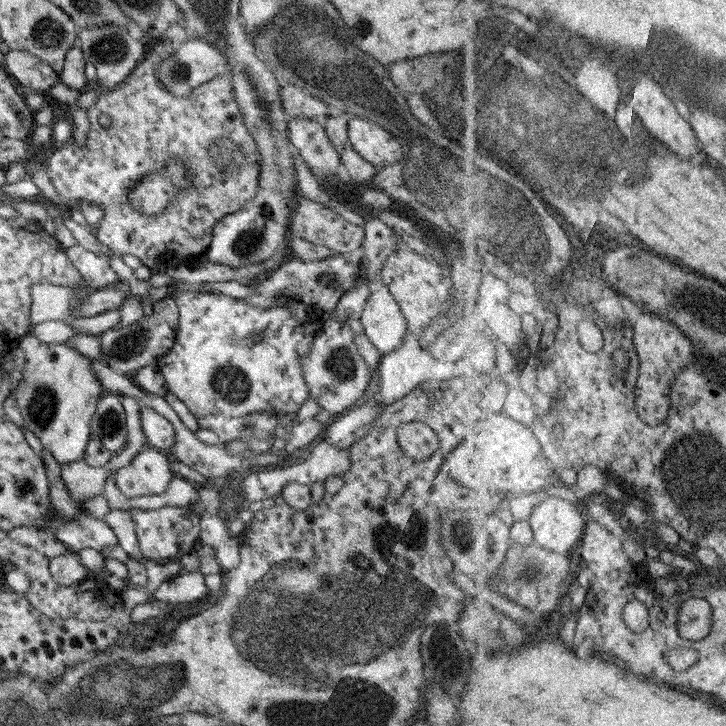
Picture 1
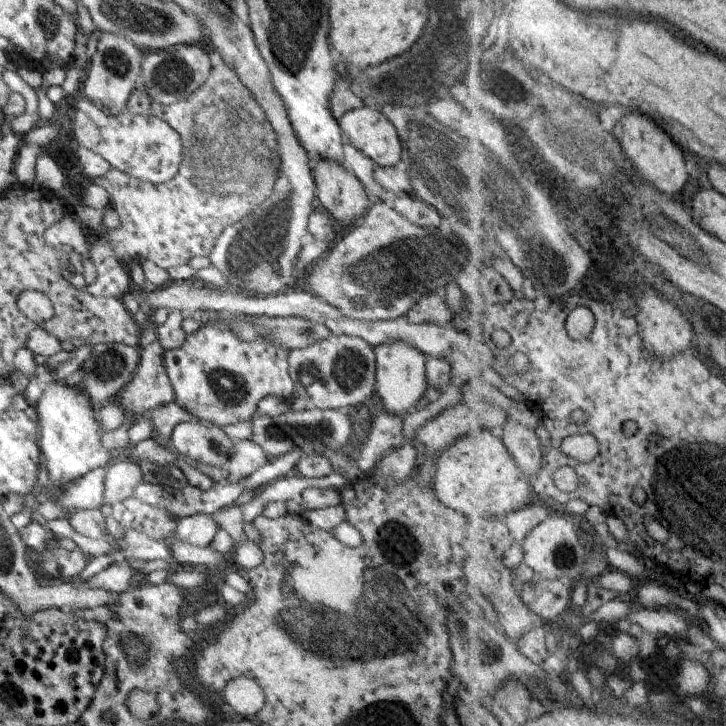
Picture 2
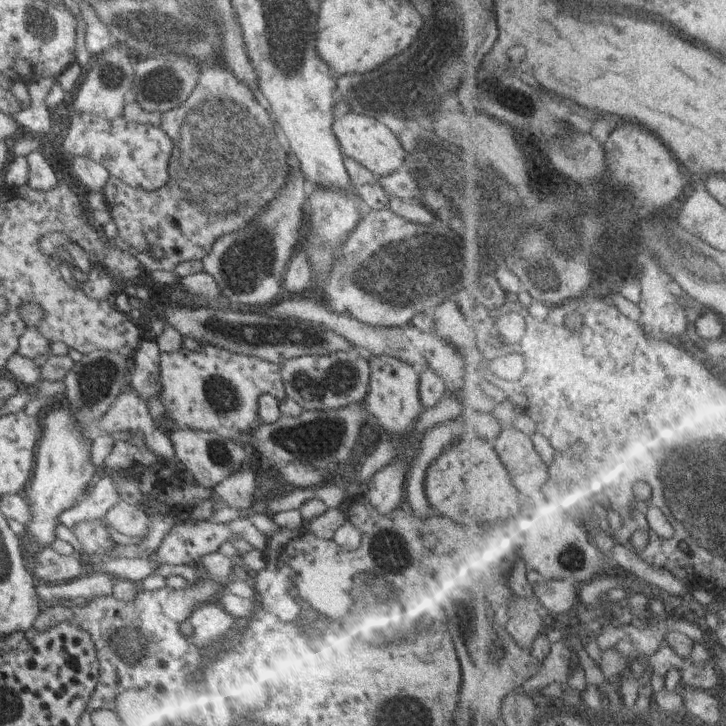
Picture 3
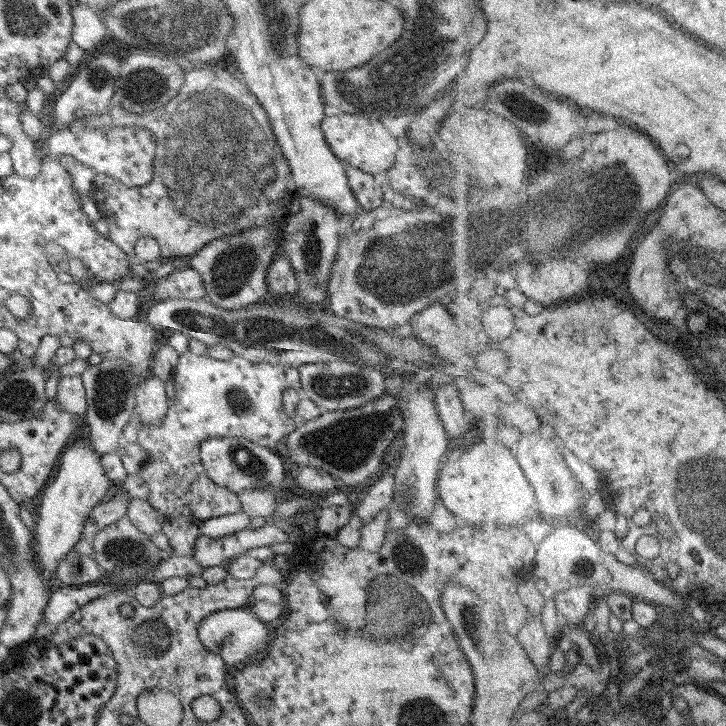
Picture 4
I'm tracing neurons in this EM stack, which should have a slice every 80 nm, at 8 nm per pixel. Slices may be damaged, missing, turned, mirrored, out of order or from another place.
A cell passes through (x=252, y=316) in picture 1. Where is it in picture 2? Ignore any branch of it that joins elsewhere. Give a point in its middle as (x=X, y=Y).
(x=215, y=375)

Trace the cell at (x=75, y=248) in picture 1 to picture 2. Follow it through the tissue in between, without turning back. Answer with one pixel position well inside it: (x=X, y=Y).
(x=230, y=160)

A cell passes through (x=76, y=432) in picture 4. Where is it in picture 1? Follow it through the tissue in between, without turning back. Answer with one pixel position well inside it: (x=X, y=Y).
(x=0, y=474)

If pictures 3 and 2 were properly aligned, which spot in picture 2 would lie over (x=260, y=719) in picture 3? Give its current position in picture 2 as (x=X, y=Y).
(x=255, y=723)

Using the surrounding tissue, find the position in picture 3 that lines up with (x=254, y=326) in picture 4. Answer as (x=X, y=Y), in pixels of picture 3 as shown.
(x=264, y=332)

